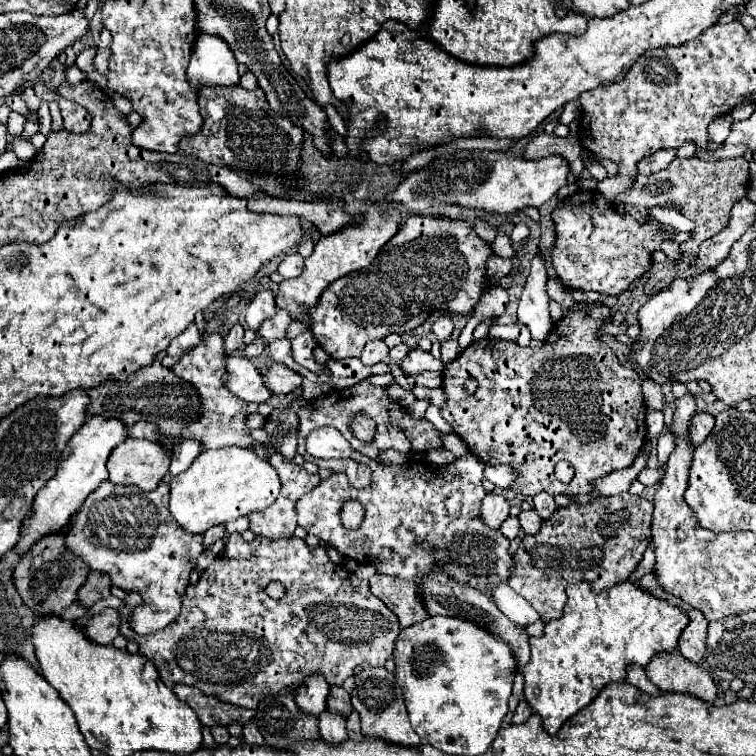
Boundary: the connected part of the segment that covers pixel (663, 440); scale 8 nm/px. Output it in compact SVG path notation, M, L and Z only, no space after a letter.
M669 431L664 432L659 436L657 443L657 457L661 465L668 461L668 458L674 450L674 447L675 440Z

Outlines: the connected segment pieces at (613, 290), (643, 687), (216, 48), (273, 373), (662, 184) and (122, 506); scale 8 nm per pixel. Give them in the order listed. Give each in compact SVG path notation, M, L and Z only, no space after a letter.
M583 190L567 196L555 206L551 216L555 224L551 260L561 284L569 290L593 290L607 296L625 292L633 280L651 268L653 252L677 234L677 230L651 216L647 222L639 224L627 212L617 212L597 190Z
M629 666L627 668L627 682L633 684L635 688L639 688L641 692L645 692L651 698L659 696L659 690L653 688L653 684L649 682L649 678L645 676L645 668L641 668L641 666Z
M207 34L197 36L191 62L187 66L187 80L193 90L199 90L203 86L209 88L235 86L239 82L239 72L237 72L237 62L233 60L233 52L229 52L229 46L219 36L207 36Z
M277 362L269 368L267 374L263 374L263 384L273 392L273 394L291 394L301 386L301 374L289 370L285 364Z
M695 156L689 160L675 158L661 172L655 172L651 176L641 174L633 176L631 188L621 192L615 198L615 204L637 204L637 206L661 206L661 204L665 206L669 202L679 204L683 216L695 222L693 238L689 242L683 242L681 248L687 256L695 256L701 242L719 234L727 226L733 204L747 194L747 176L749 176L749 162L743 156L715 162L707 162Z
M105 480L75 514L73 528L65 536L67 550L89 570L107 574L113 586L141 594L143 604L129 616L129 626L137 634L153 634L177 618L189 574L205 550L203 536L189 536L179 524L173 524L167 496L169 486L163 482L153 492L141 492L117 488Z

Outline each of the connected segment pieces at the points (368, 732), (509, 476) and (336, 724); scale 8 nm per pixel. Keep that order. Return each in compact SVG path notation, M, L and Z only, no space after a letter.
M363 668L355 676L355 688L351 692L351 704L361 716L361 732L365 738L381 738L389 744L397 746L419 746L421 740L413 732L407 712L405 712L405 702L403 702L403 690L395 680L393 672L387 672L385 668Z
M497 464L497 466L485 466L485 478L489 482L493 482L497 488L509 488L511 486L511 480L513 480L513 472L503 466L503 464Z
M321 712L319 730L321 730L321 738L327 744L341 744L341 742L347 740L345 720L337 718L337 716L329 716L329 712Z

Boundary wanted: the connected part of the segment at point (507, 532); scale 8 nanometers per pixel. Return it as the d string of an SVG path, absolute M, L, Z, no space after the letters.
M509 516L507 522L505 522L499 530L501 530L503 536L507 536L509 540L513 540L513 538L517 538L517 534L519 534L519 520L513 518L513 516Z

